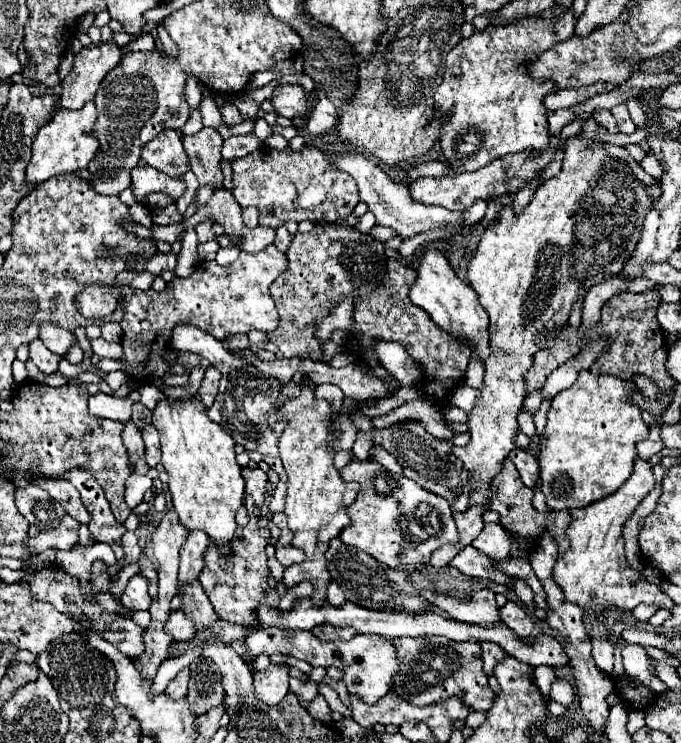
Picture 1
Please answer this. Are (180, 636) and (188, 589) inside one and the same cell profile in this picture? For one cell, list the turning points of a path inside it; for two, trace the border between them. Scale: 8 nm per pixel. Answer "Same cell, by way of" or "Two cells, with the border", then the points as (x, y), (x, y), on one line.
Two cells, with the border (180, 609), (183, 612), (186, 612), (186, 615), (189, 618), (193, 619), (193, 622), (195, 623), (195, 626), (197, 627), (198, 631)

